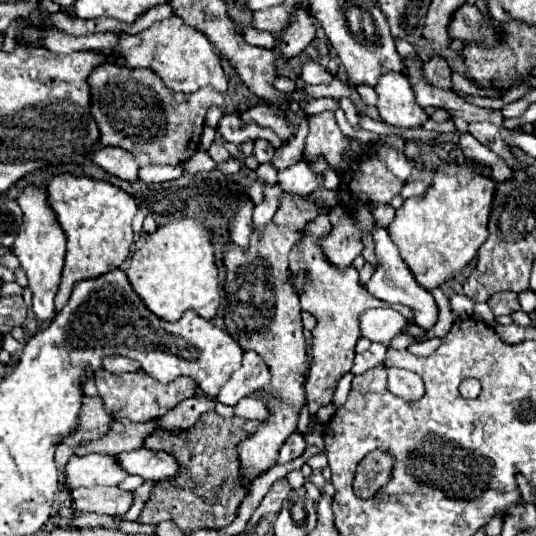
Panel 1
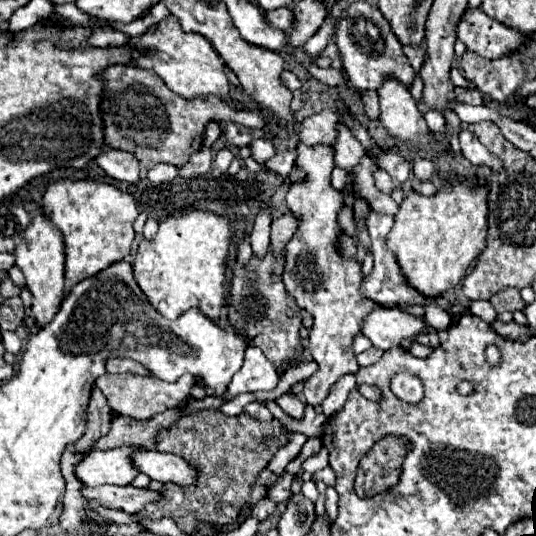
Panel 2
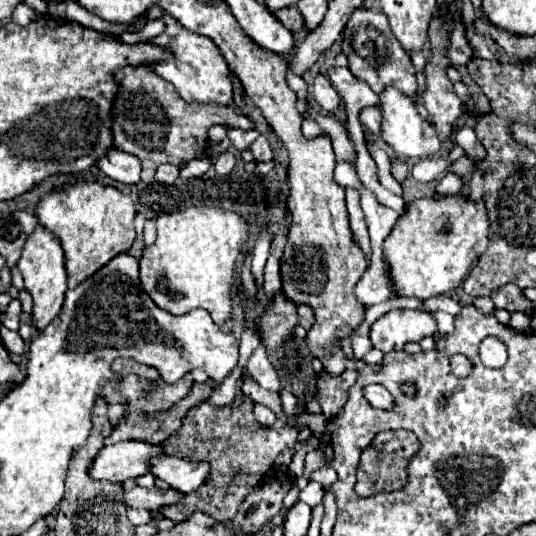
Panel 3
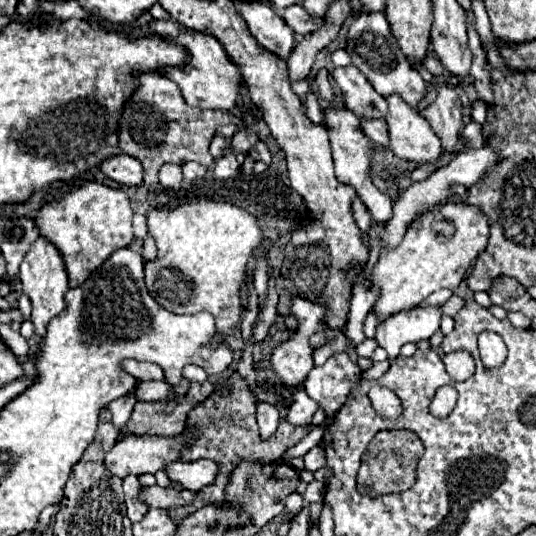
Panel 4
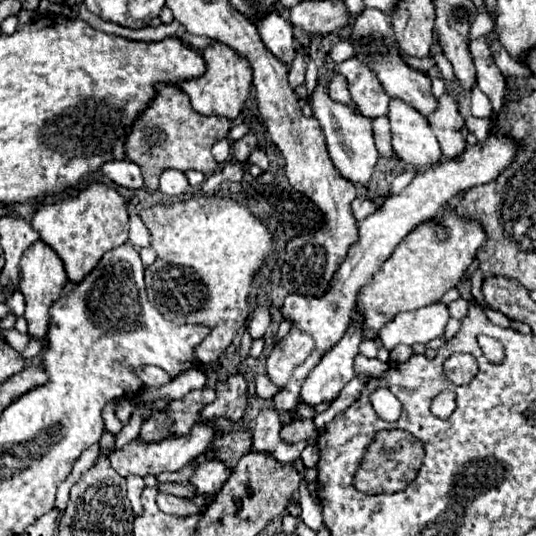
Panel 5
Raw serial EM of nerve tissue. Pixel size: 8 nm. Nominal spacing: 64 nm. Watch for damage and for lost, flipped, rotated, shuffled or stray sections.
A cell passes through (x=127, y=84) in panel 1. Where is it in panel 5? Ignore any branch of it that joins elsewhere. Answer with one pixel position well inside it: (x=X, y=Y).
(x=168, y=136)

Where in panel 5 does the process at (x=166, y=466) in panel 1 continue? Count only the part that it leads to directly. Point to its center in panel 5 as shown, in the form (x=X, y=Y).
(x=208, y=479)

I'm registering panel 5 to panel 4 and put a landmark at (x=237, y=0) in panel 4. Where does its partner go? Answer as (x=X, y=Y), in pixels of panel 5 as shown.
(x=241, y=5)

